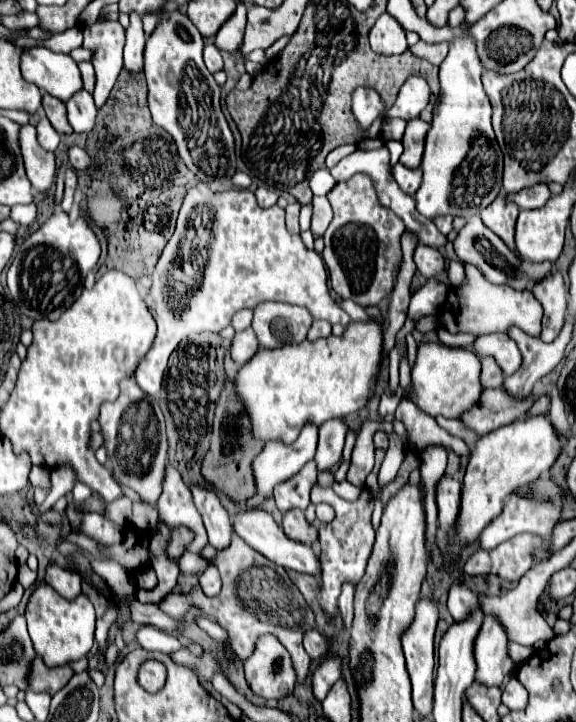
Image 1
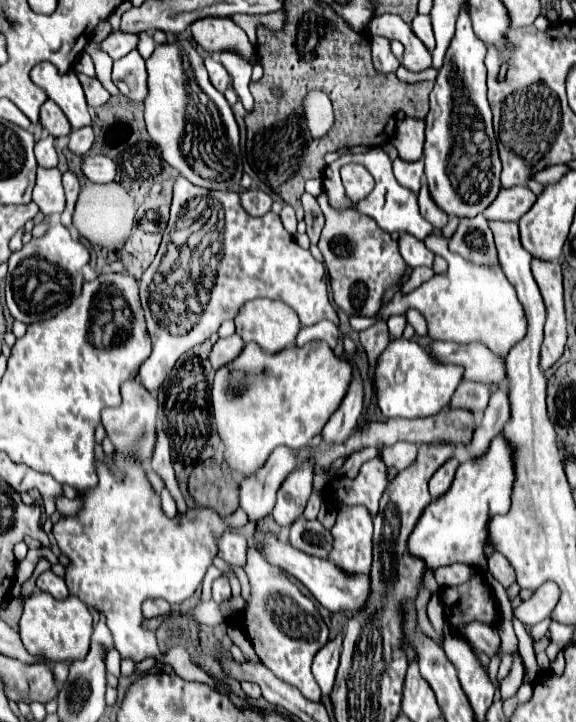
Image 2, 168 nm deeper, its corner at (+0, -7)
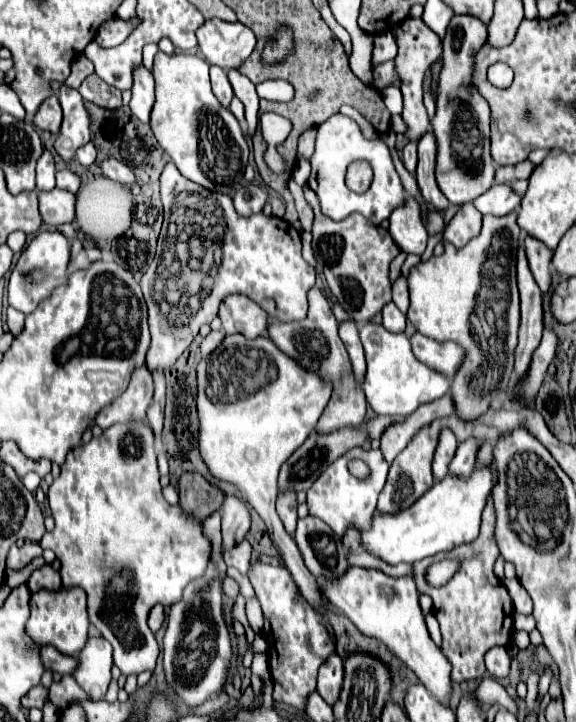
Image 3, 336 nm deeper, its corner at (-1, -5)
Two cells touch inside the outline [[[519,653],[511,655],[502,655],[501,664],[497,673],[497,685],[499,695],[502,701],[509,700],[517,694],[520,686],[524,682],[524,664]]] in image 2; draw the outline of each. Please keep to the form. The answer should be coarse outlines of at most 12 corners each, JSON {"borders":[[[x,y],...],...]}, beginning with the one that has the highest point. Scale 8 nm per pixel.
{"borders":[[[519,653],[512,654],[513,667],[498,685],[502,701],[517,694],[524,682],[524,664]],[[502,655],[497,685],[504,683],[513,667],[512,656]]]}

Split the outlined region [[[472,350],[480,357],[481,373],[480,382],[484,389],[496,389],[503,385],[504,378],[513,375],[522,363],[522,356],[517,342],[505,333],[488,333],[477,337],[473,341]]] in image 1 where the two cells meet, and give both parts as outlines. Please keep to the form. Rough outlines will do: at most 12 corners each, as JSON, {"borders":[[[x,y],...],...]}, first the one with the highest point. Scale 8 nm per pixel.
{"borders":[[[505,333],[473,341],[480,358],[492,357],[504,378],[522,363],[517,342]],[[492,357],[480,358],[484,389],[503,385],[502,369]]]}

